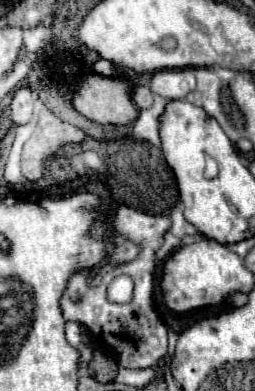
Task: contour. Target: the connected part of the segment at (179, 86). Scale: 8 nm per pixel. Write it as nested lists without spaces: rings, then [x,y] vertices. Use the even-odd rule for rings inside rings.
[[[191,68],[159,70],[151,78],[151,90],[167,100],[181,100],[195,90],[195,74]]]

